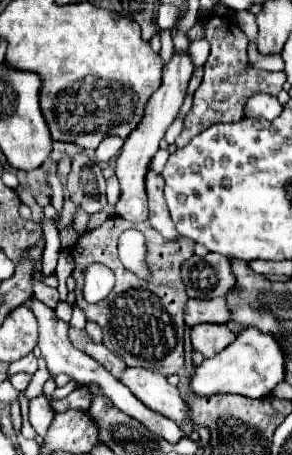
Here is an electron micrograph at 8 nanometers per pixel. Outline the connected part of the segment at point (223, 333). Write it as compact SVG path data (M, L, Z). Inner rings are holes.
M197 324L191 328L191 342L205 358L213 358L235 340L235 334L223 324Z

